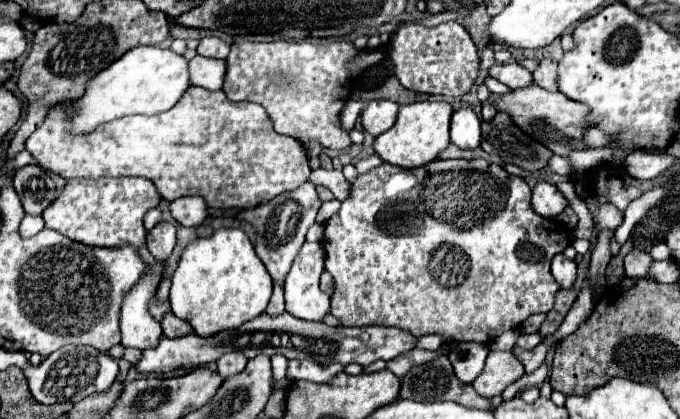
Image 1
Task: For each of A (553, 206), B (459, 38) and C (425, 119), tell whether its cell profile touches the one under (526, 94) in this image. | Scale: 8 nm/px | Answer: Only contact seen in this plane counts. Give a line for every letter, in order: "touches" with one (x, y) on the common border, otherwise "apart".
A: apart
B: apart
C: apart

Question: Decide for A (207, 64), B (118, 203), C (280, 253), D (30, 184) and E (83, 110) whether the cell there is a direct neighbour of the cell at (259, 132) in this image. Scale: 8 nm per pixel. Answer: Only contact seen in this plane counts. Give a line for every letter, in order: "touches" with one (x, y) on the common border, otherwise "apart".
A: touches (205, 89)
B: touches (119, 177)
C: touches (280, 193)
D: touches (40, 166)
E: touches (118, 118)

